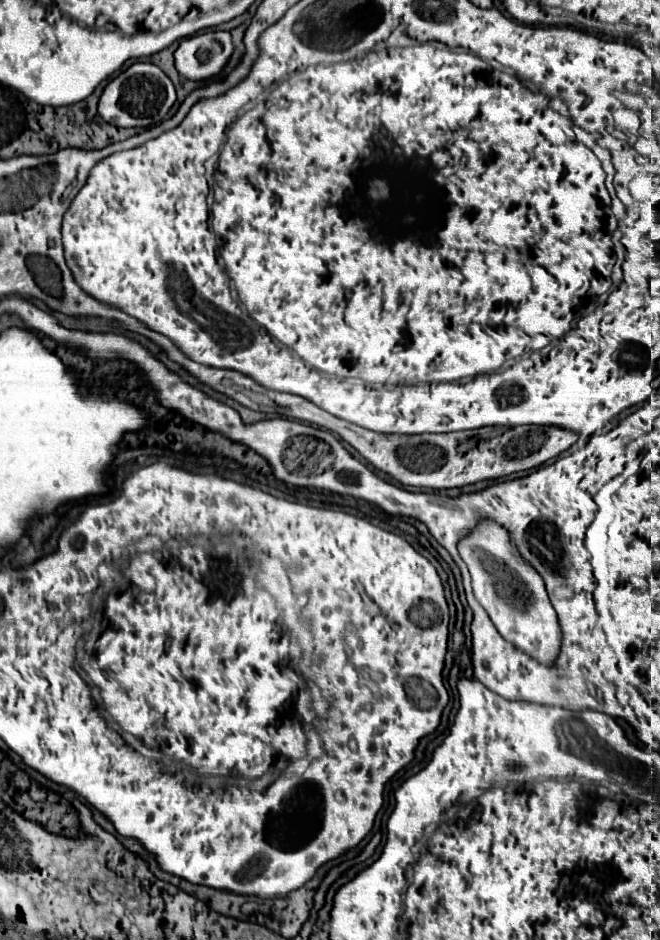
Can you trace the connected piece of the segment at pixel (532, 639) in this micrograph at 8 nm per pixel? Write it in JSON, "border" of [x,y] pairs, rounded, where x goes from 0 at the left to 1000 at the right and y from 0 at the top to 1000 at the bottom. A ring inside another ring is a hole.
{"border":[[[730,551],[718,564],[694,577],[694,587],[715,611],[721,638],[733,645],[761,679],[818,706],[839,709],[852,687],[852,668],[839,645],[833,643],[824,617],[797,600],[797,596],[791,596],[791,589],[779,583],[779,574],[773,574],[773,566],[752,553]]]}

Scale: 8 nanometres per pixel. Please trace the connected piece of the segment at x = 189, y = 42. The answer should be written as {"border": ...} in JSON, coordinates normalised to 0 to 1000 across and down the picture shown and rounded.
{"border":[[[312,34],[273,45],[264,55],[267,74],[273,81],[306,87],[330,81],[355,57],[352,38],[345,34]]]}

